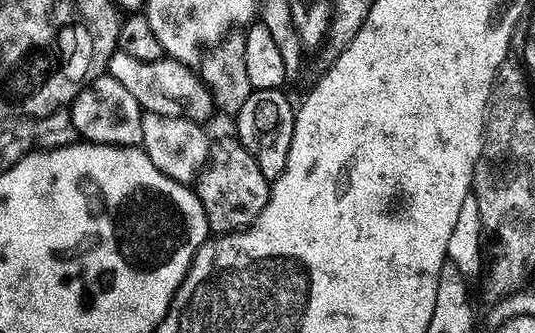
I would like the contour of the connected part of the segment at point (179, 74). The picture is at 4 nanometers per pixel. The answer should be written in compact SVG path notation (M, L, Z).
M116 50L107 63L106 75L112 76L137 98L144 113L206 122L213 116L211 92L188 65L164 58L157 62L141 62L130 54Z

